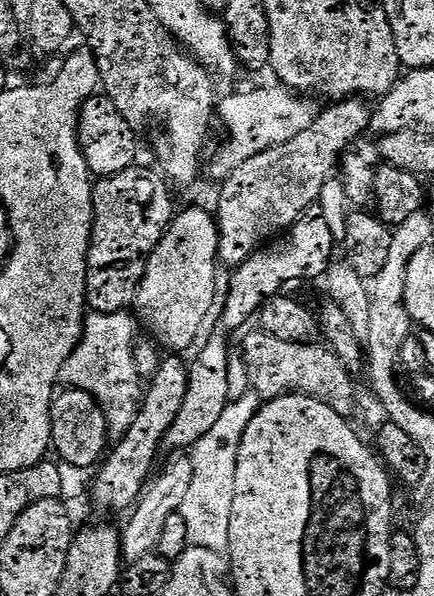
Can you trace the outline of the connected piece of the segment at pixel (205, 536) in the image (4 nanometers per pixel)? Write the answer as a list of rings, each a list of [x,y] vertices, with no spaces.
[[[253,391],[246,393],[243,398],[231,401],[224,415],[220,415],[220,420],[212,426],[212,431],[208,431],[208,435],[204,435],[192,446],[189,454],[192,483],[188,486],[188,496],[180,510],[184,515],[184,523],[188,523],[191,546],[215,551],[229,550],[228,527],[232,517],[232,499],[236,495],[236,467],[240,443],[248,423],[263,404],[263,398]]]

